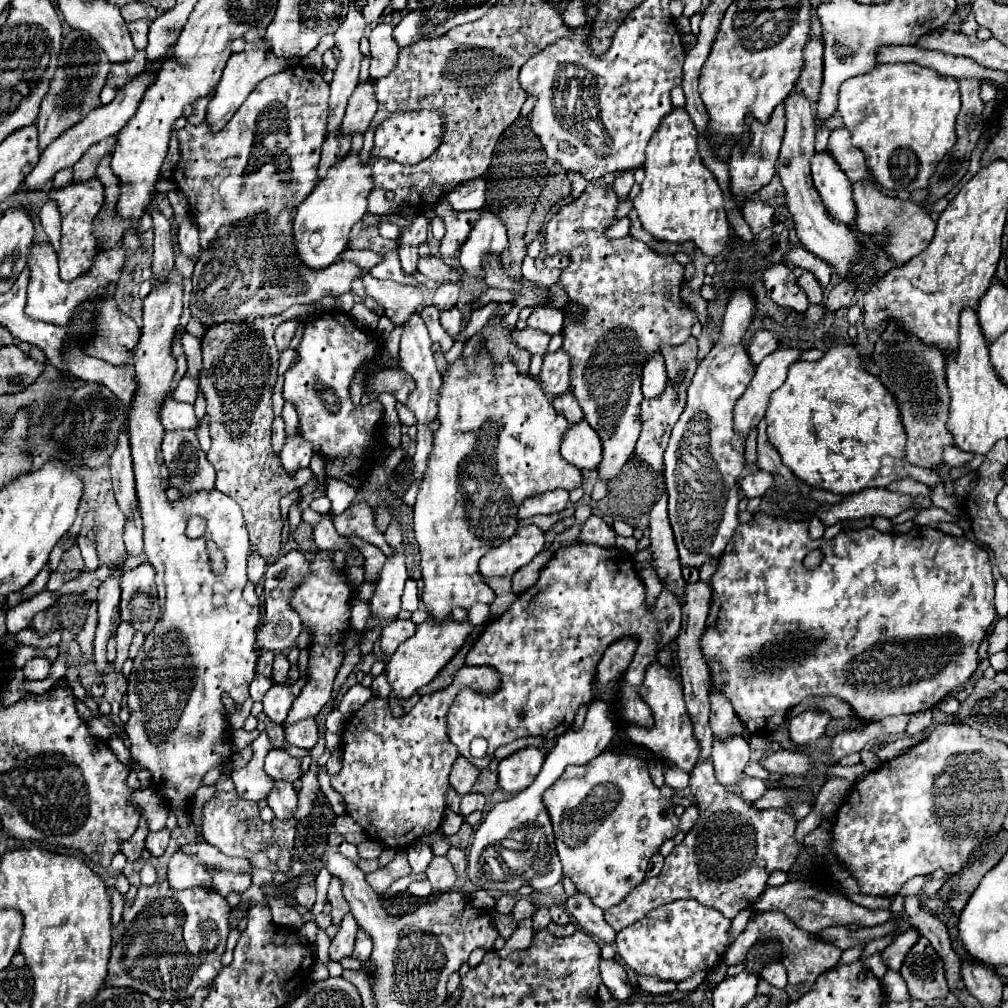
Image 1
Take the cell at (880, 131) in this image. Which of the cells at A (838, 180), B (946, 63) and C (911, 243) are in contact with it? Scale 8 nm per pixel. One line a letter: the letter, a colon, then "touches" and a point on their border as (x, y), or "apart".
A: apart
B: touches (922, 66)
C: touches (876, 181)

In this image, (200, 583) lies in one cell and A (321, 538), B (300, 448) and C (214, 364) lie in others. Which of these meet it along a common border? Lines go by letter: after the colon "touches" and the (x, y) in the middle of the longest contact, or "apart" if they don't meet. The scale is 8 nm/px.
A: apart
B: apart
C: touches (241, 512)

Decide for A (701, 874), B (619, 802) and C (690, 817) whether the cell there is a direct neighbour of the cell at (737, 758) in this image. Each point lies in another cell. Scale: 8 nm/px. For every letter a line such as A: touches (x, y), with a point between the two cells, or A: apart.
A: touches (716, 777)
B: apart
C: apart

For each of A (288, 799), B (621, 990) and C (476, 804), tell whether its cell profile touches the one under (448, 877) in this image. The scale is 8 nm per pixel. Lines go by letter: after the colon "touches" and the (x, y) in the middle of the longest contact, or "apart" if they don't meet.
A: apart
B: apart
C: apart

